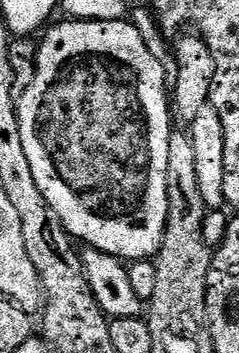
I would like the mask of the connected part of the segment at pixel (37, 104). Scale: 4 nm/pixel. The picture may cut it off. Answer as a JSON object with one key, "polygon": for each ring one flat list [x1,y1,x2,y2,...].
{"polygon":[[66,19,66,24,57,24,53,29,50,27,44,33,45,41,40,41,37,57,36,68,34,70,34,81,31,86,27,87,25,93,19,96,17,100,17,113,19,114,19,134,23,134,23,150,27,153,27,162,31,162,31,174,35,174,35,182,39,186,39,190,43,194,43,198,47,198,47,202,51,206,51,210,55,210,55,214,59,214,59,218,63,222,63,226,73,237,74,241,81,242,90,248,107,253,108,256,116,256,122,262,132,262,135,260,148,260,156,257,157,251,161,248,163,242,163,234,167,226,167,146,169,145,169,134,171,125,169,125,169,116,171,120,171,96,167,91,167,80,165,84,165,67,166,65,155,58,155,54,151,54,151,50,147,50,147,42,143,42,143,38,139,38,139,30,135,30,135,26,128,19,115,21,103,20,79,20]]}

